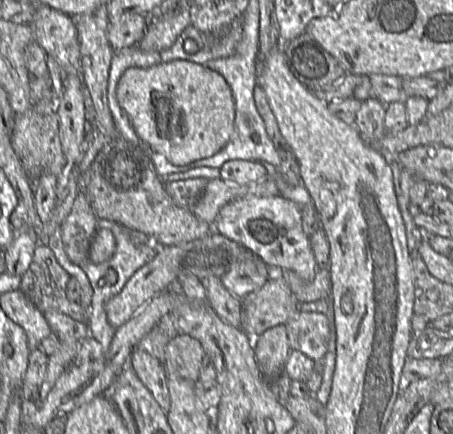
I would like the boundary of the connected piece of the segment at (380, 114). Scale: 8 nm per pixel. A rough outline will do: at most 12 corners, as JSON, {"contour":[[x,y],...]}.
{"contour":[[373,97],[362,101],[354,126],[365,140],[387,132],[385,106]]}

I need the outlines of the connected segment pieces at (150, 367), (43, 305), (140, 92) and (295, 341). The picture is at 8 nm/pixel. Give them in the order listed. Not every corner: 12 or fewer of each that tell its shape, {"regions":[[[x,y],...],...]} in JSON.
{"regions":[[[138,345],[128,365],[167,414],[162,363]],[[45,244],[36,246],[19,290],[42,312],[87,323],[66,296],[70,275]],[[188,60],[126,69],[116,97],[177,166],[233,132],[225,78]],[[298,312],[286,325],[291,350],[320,362],[330,338],[319,312]]]}

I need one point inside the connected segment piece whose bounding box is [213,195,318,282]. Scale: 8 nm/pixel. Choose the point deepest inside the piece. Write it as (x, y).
(271, 227)

